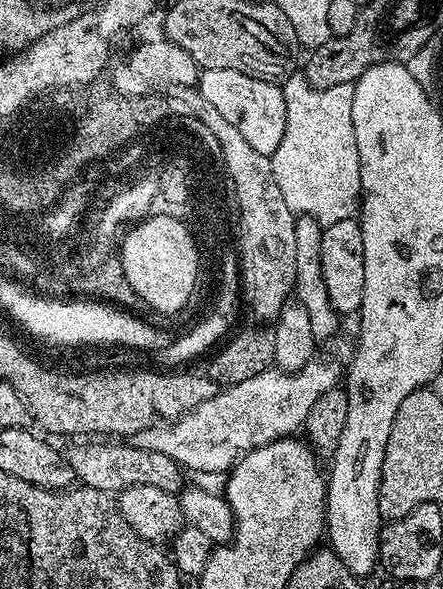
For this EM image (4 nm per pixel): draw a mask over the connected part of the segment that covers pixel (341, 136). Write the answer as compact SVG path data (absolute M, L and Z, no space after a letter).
M298 73L284 83L282 91L287 105L286 132L279 148L269 156L269 161L273 166L273 179L280 185L280 193L284 193L284 201L288 201L291 211L299 216L312 218L319 225L355 218L360 207L362 178L356 149L356 133L350 135L353 86L345 83L331 87L313 87L305 74Z

